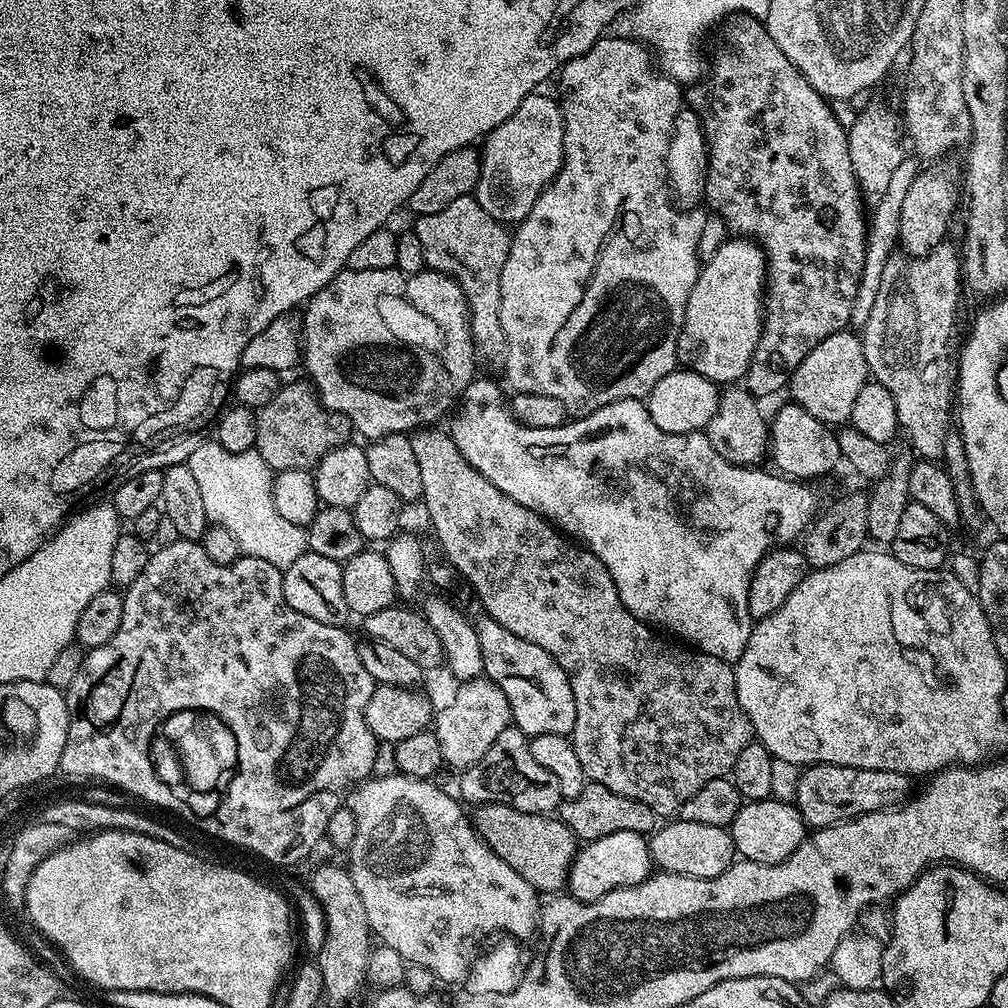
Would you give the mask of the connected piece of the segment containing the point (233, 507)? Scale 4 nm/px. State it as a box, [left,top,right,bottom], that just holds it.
[186,438,308,570]

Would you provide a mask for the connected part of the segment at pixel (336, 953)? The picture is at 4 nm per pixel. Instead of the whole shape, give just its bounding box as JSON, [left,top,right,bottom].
[310,863,374,1000]

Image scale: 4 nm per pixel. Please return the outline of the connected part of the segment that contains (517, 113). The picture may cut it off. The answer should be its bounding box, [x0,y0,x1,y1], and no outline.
[474,90,564,226]

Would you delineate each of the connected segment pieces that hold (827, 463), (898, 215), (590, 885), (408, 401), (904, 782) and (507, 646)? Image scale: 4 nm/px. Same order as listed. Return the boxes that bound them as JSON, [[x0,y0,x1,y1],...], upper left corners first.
[[770,402,841,482],[849,158,918,330],[567,830,654,900],[302,267,477,441],[794,764,913,829],[475,614,576,738]]

